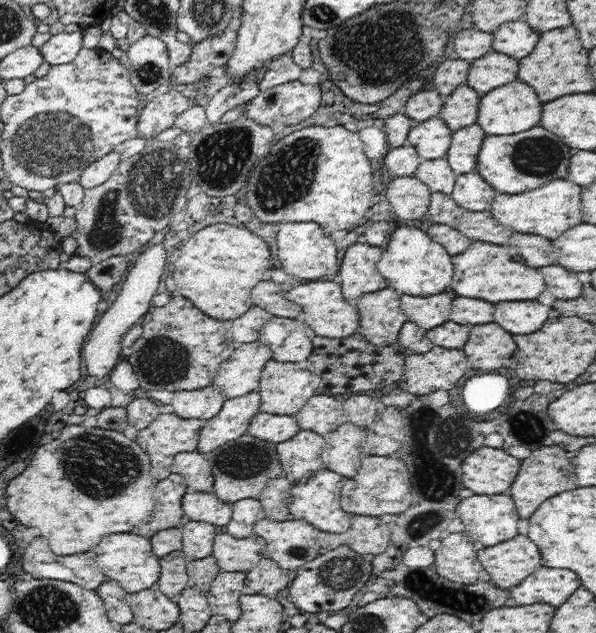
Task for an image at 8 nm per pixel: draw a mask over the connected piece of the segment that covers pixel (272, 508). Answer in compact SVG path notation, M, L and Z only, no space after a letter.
M275 477L261 491L258 500L262 504L259 519L268 518L272 521L288 521L292 515L288 509L288 498L293 483L285 477Z

